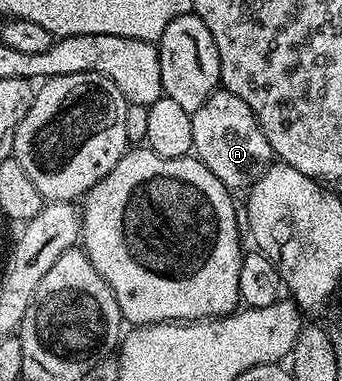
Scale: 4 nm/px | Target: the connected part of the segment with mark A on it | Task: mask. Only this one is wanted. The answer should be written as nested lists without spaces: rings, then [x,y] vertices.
[[[223,89],[213,91],[212,96],[197,111],[192,112],[192,128],[194,129],[192,149],[195,158],[200,159],[202,165],[206,165],[206,169],[210,169],[210,173],[214,173],[214,177],[218,177],[218,181],[222,181],[222,185],[226,185],[229,189],[251,188],[253,183],[258,182],[267,173],[274,162],[270,145],[250,109],[250,105],[246,105],[246,101],[242,101],[242,97],[234,97],[234,93]]]

